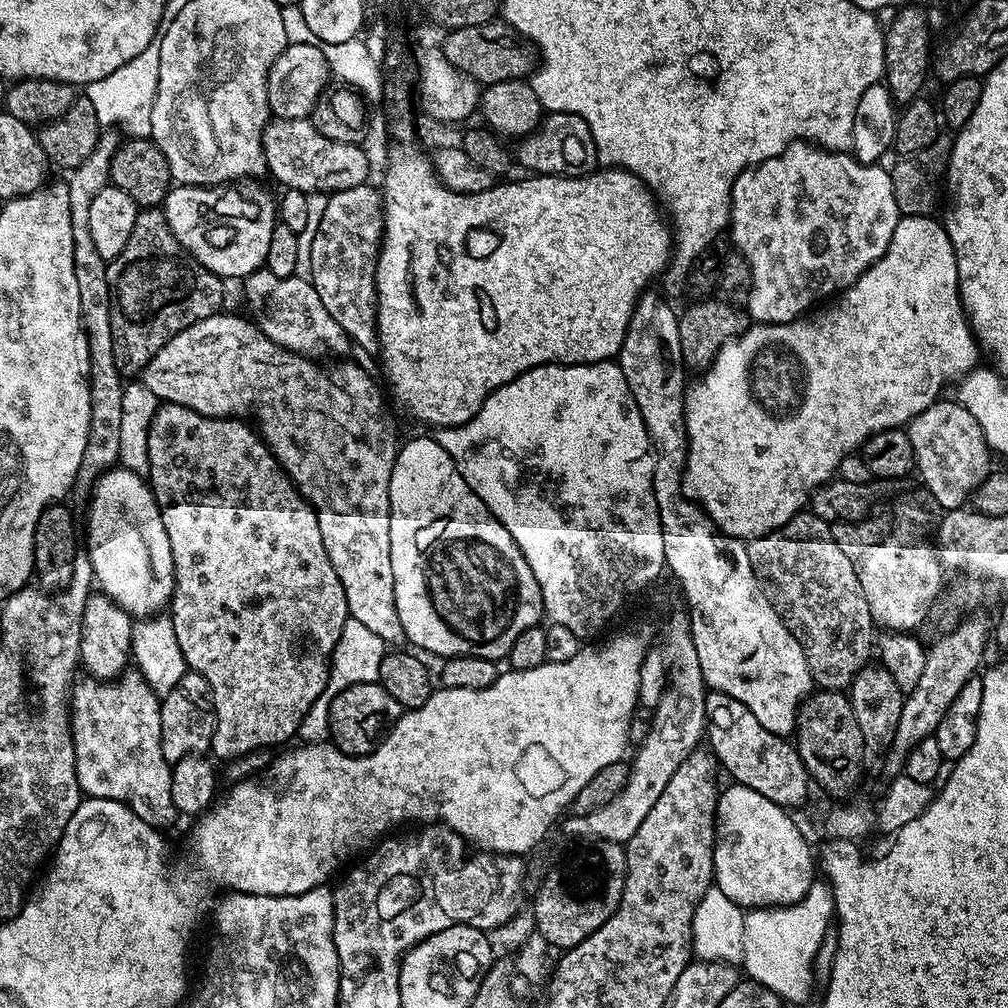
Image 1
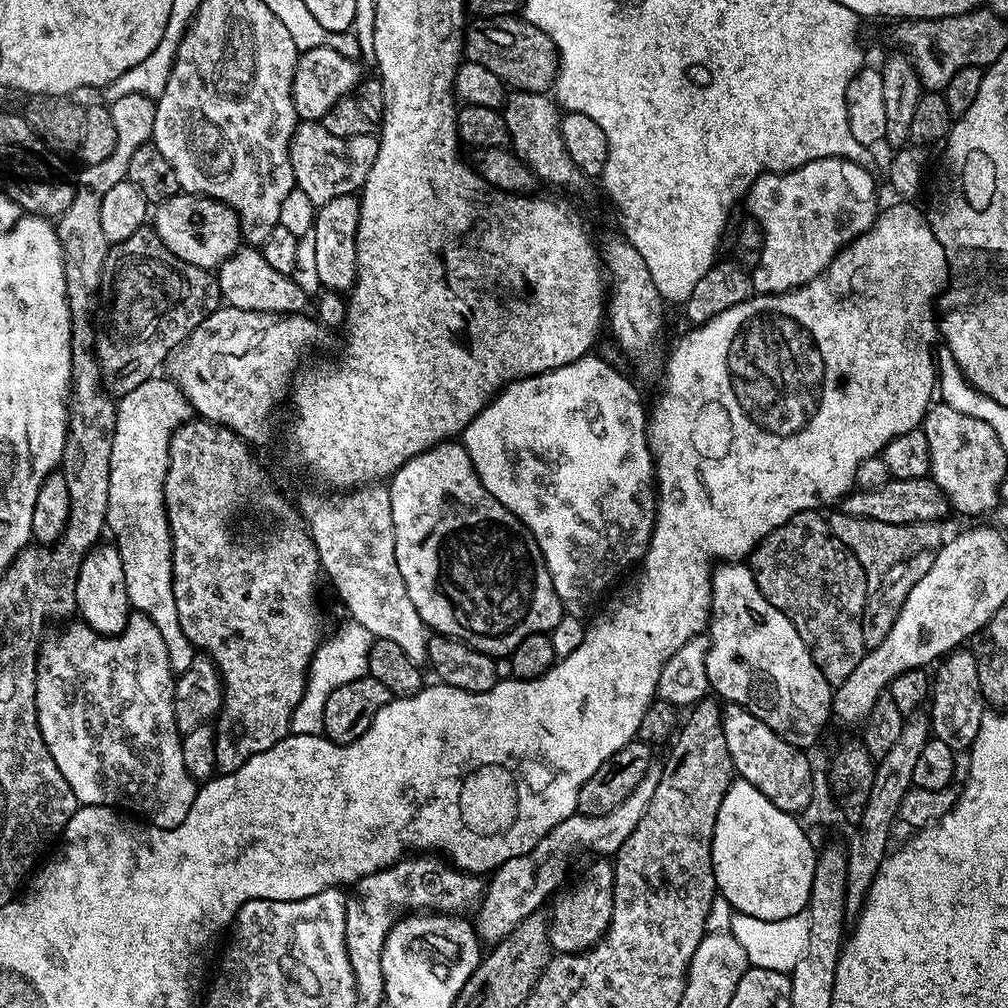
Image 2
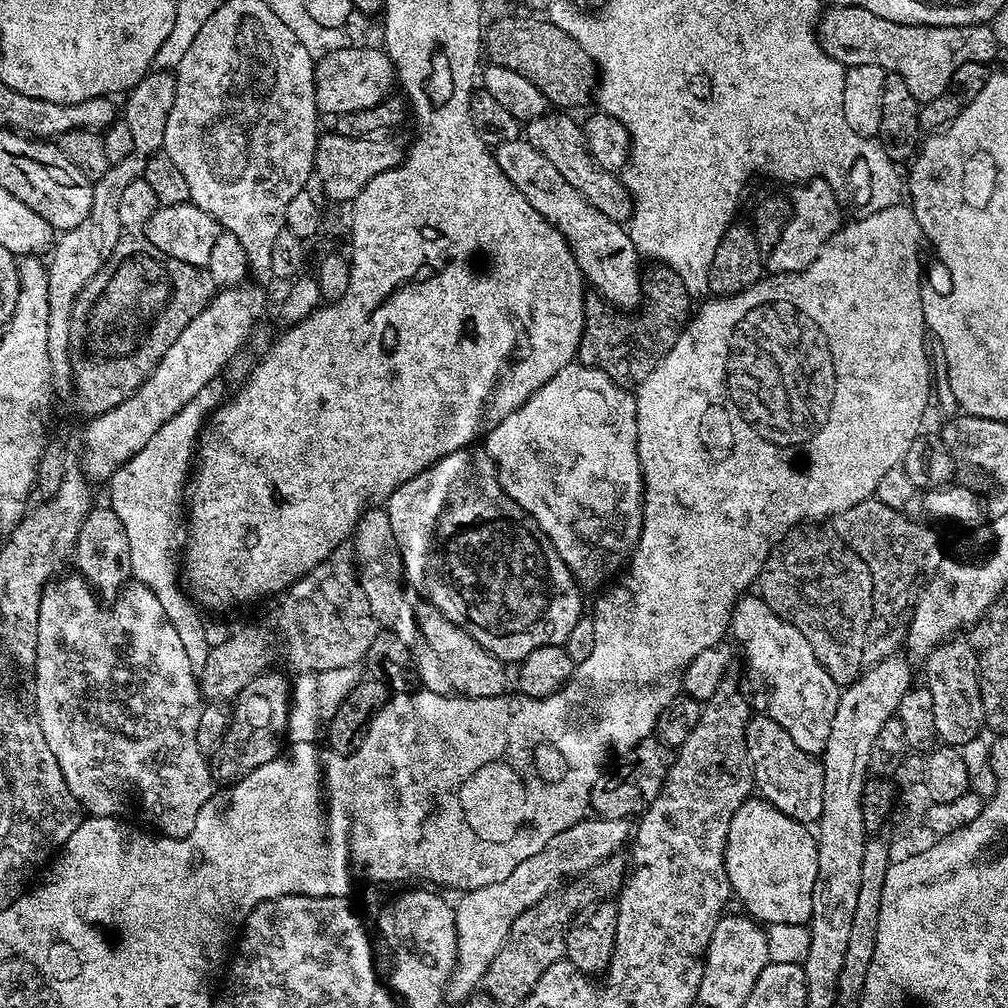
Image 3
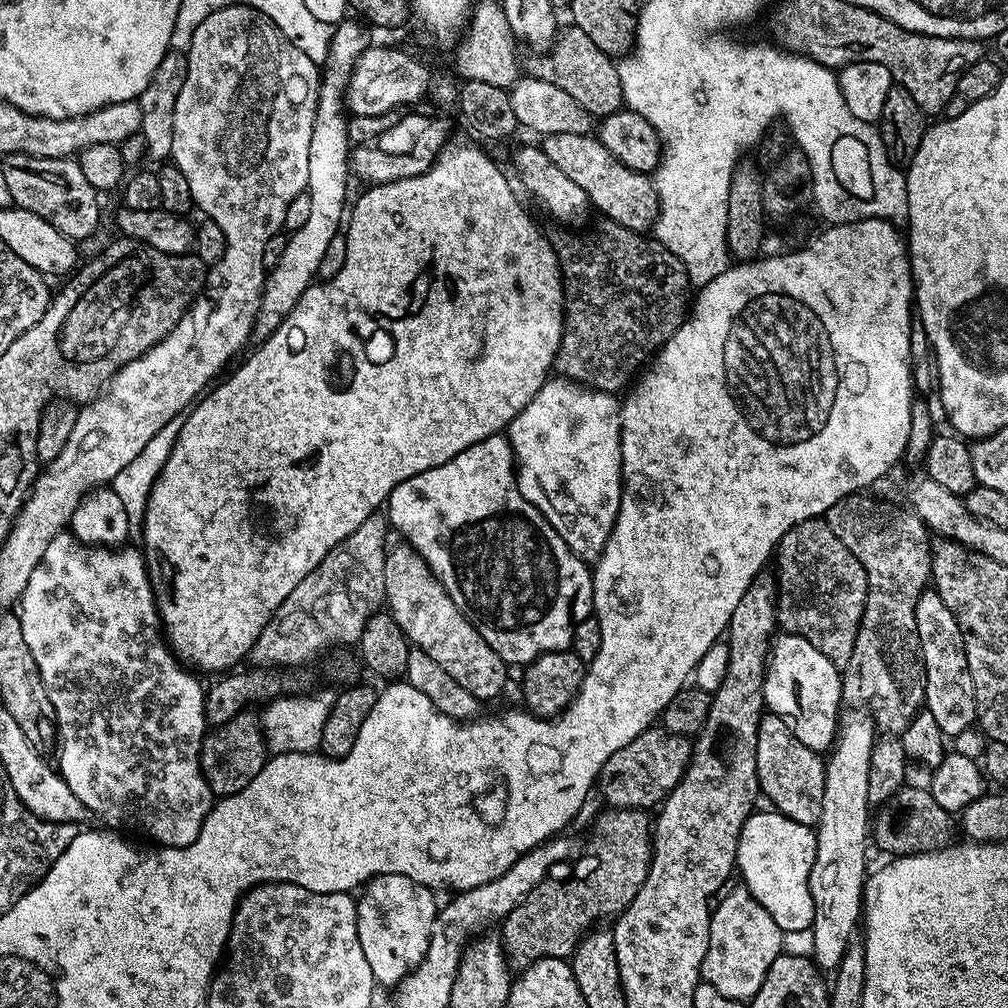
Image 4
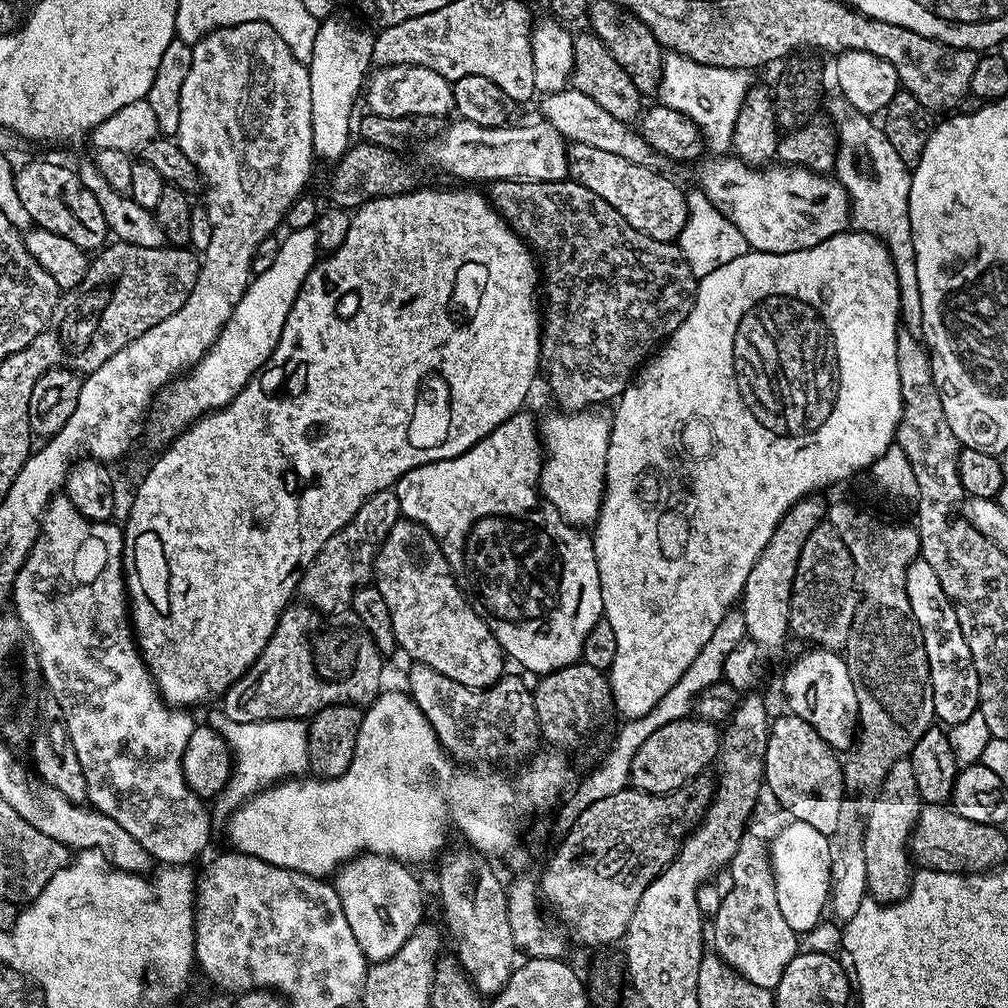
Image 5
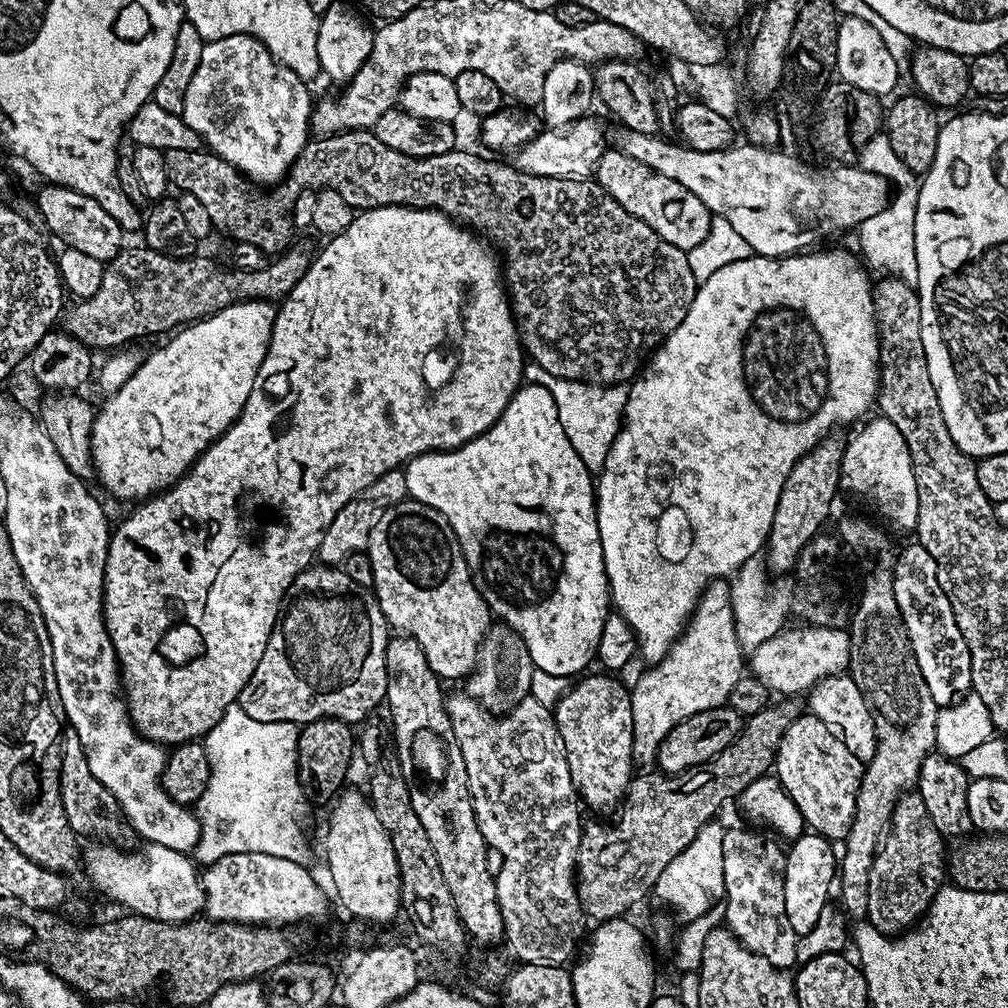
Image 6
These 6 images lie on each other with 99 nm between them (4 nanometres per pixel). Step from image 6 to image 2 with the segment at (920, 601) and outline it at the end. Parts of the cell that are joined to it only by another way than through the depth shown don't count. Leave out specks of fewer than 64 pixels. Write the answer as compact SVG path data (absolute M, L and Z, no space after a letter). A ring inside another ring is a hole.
M964 651L949 652L939 661L936 676L934 672L934 687L930 692L930 702L933 703L930 711L931 735L954 750L971 749L986 711L986 701L978 682L976 657L971 651Z

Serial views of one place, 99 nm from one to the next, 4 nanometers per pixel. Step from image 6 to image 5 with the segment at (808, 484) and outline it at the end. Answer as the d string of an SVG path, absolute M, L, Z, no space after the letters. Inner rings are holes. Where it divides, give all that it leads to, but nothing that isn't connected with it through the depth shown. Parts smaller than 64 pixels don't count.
M816 494L805 496L784 515L782 522L778 522L774 534L770 534L770 542L766 542L766 550L762 550L762 554L758 554L758 562L754 562L754 570L750 570L750 578L746 578L746 586L740 594L738 609L742 618L745 619L747 639L759 645L761 649L780 648L784 644L784 639L789 639L790 594L792 593L794 574L798 570L798 554L802 554L802 546L806 546L806 538L810 538L812 531L822 523L826 516L826 504L825 501L820 501L820 498Z

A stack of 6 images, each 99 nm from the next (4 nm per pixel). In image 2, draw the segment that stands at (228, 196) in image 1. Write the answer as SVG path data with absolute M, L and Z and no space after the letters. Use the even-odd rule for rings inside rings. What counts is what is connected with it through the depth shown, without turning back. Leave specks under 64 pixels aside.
M181 194L172 196L169 200L161 200L155 205L154 231L158 238L166 246L166 250L173 252L182 262L190 262L190 266L216 270L220 264L226 262L231 256L242 247L242 233L240 230L240 218L230 206L226 206L221 200L210 200L206 196L193 196L191 194Z

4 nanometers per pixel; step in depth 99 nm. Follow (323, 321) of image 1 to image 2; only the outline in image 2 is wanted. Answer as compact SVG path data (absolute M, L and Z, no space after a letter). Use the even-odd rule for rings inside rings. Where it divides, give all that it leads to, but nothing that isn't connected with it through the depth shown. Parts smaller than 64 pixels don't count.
M242 246L234 256L220 264L216 270L221 299L232 308L254 310L272 315L297 315L307 308L308 296L292 276L273 269L263 251L254 246Z

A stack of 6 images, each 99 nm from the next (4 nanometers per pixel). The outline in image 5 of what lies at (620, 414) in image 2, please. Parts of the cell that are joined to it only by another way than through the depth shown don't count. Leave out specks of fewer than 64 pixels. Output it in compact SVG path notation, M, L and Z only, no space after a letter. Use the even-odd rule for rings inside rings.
M585 410L548 416L542 420L542 436L550 455L540 469L540 494L558 510L565 522L573 526L595 525L604 501L610 424L607 419L599 420L594 413L595 411Z

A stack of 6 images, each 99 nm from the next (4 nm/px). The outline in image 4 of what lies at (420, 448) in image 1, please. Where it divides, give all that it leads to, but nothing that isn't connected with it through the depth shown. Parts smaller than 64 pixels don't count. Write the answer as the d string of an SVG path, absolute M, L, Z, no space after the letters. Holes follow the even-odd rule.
M497 434L486 438L466 450L462 450L462 454L450 458L450 462L426 470L417 476L406 478L406 482L402 482L388 495L386 515L389 525L395 531L397 528L408 539L405 540L407 547L413 548L428 563L430 570L446 590L446 594L450 594L450 598L458 606L458 610L462 610L462 614L478 630L478 634L482 634L484 641L509 666L515 666L515 664L527 666L547 652L563 652L571 649L574 630L578 626L578 622L593 615L592 572L589 565L570 551L566 542L562 542L562 538L554 530L554 526L550 526L550 522L545 516L521 494L519 486L516 485L516 461L512 455L512 445L503 435Z

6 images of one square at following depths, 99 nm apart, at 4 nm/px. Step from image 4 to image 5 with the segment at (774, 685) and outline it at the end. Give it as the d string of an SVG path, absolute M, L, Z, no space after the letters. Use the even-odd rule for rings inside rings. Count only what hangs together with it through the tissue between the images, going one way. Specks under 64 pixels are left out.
M808 650L797 664L788 668L784 676L784 696L788 699L787 711L793 716L802 718L821 736L837 753L844 754L848 747L853 747L858 736L858 717L860 703L854 694L854 682L850 678L850 670L846 666L843 655L836 650Z

